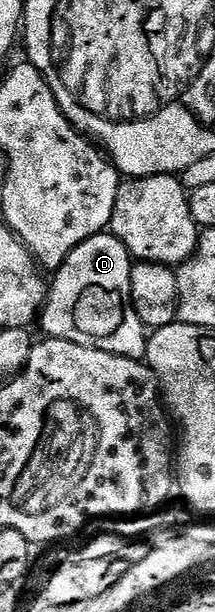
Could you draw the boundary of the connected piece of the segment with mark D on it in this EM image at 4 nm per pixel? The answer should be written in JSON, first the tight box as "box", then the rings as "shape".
{"box":[45,231,149,361],"shape":[[[110,231],[98,233],[80,243],[67,257],[67,262],[60,269],[54,270],[53,281],[45,306],[46,312],[75,313],[78,309],[87,309],[87,337],[85,343],[94,349],[109,351],[113,355],[128,357],[134,361],[143,361],[147,356],[147,338],[149,330],[137,319],[137,311],[133,311],[131,298],[131,267],[133,258],[131,252]]]}

